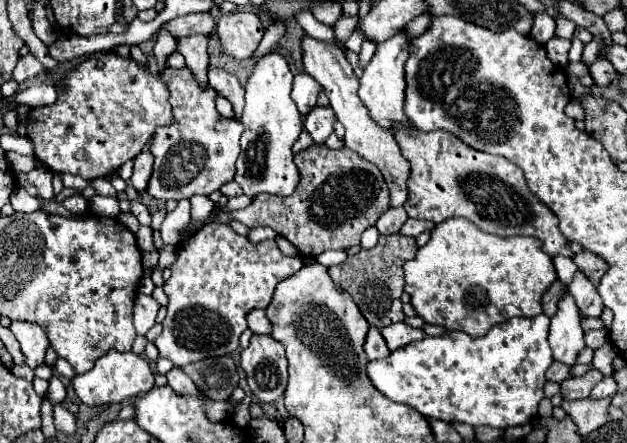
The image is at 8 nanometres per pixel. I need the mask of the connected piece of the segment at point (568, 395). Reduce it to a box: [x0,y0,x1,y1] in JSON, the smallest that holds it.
[560,369,602,401]

